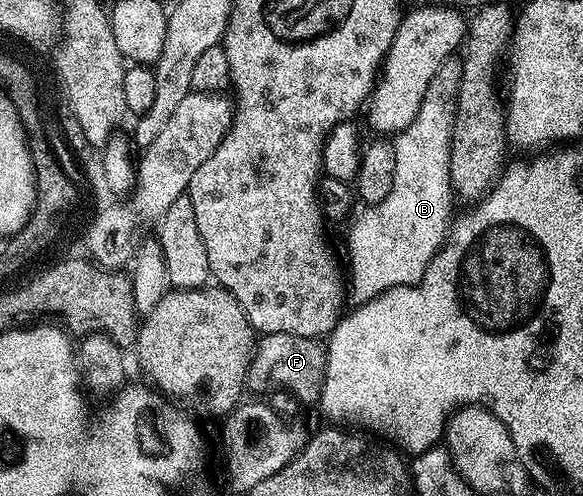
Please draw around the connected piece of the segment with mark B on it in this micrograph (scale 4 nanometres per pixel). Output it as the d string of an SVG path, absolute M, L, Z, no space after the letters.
M446 68L431 80L430 86L423 96L414 122L399 134L396 134L393 144L396 156L396 170L393 171L393 188L381 204L368 206L359 219L352 225L347 237L349 253L349 292L348 302L352 308L357 308L374 300L382 293L392 289L410 288L422 280L428 266L436 254L446 244L453 223L451 211L455 204L454 189L449 175L449 155L451 154L451 127L453 113L452 97L458 86L458 70Z

